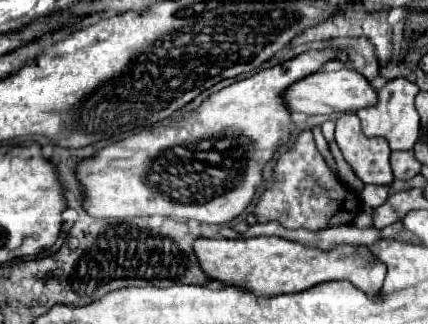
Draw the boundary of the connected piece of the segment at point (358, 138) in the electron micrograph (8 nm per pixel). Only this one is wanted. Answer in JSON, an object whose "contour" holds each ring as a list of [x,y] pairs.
{"contour":[[[342,114],[336,120],[336,144],[364,184],[392,184],[388,142],[364,136],[356,114]]]}

